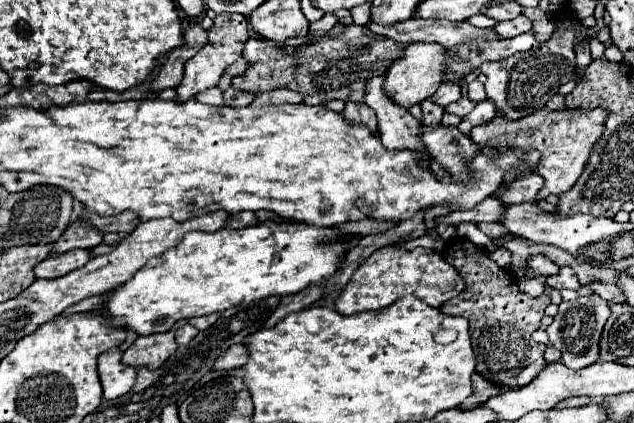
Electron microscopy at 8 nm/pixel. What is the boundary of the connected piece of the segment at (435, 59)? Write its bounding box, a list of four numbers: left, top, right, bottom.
[383,44,445,110]

